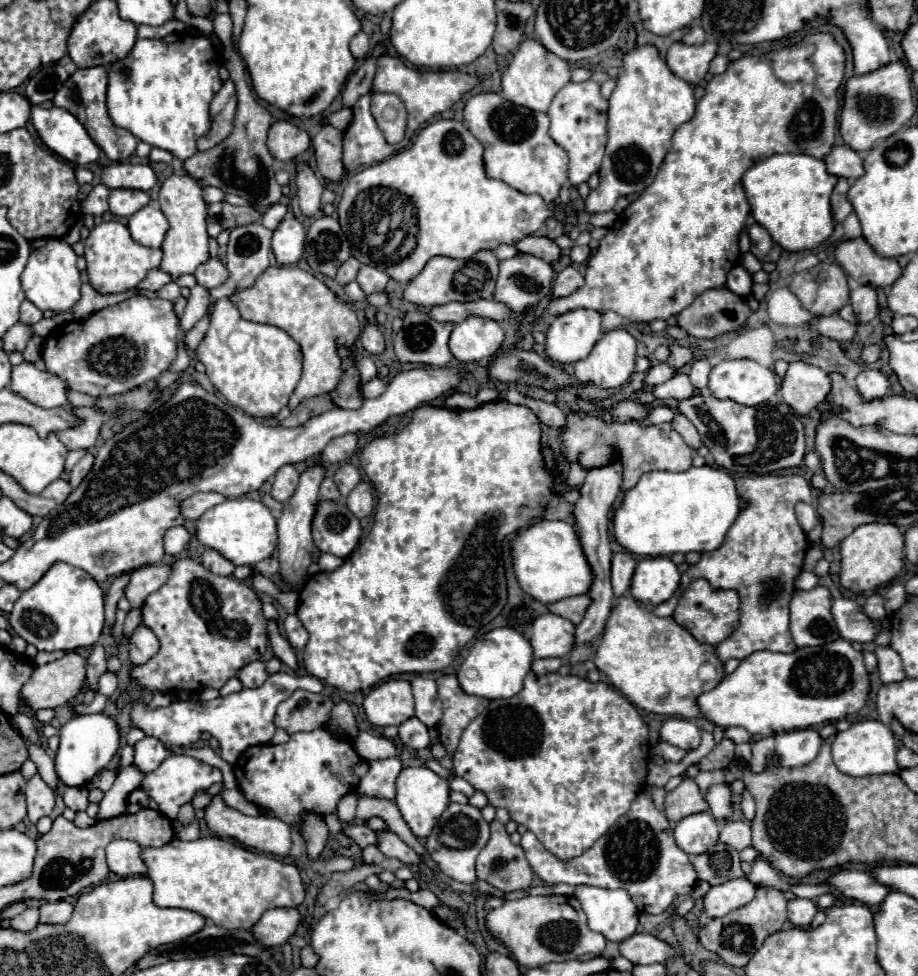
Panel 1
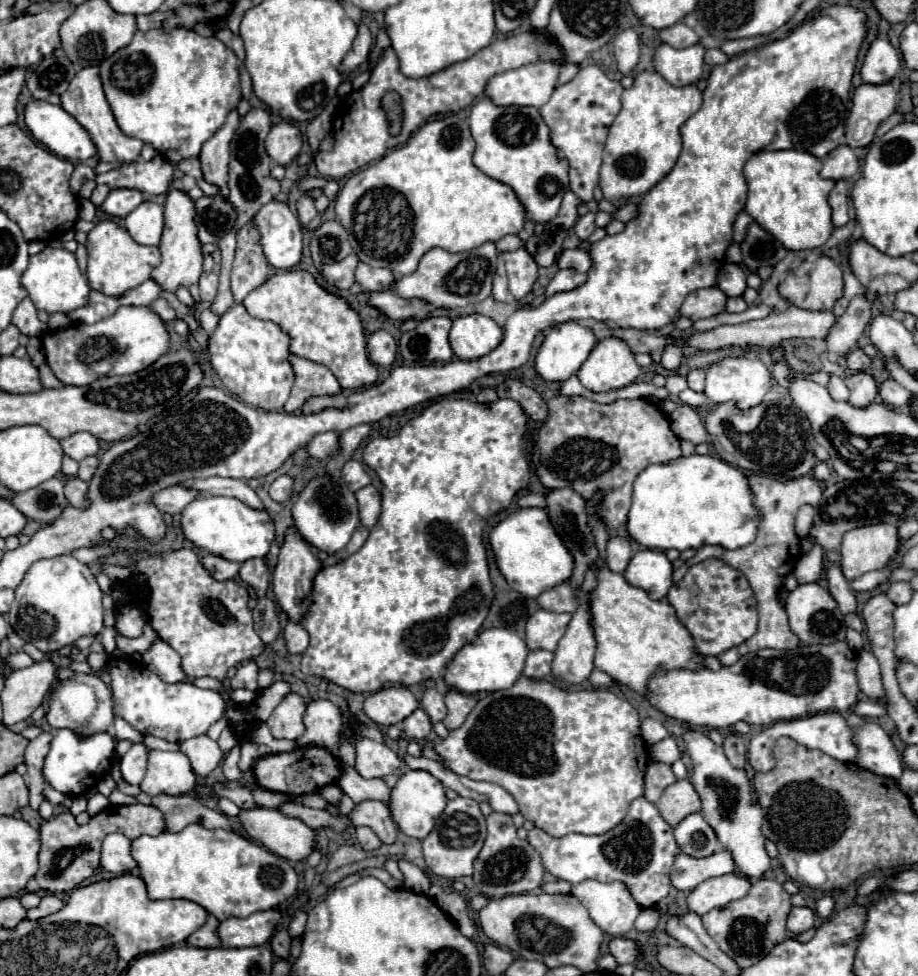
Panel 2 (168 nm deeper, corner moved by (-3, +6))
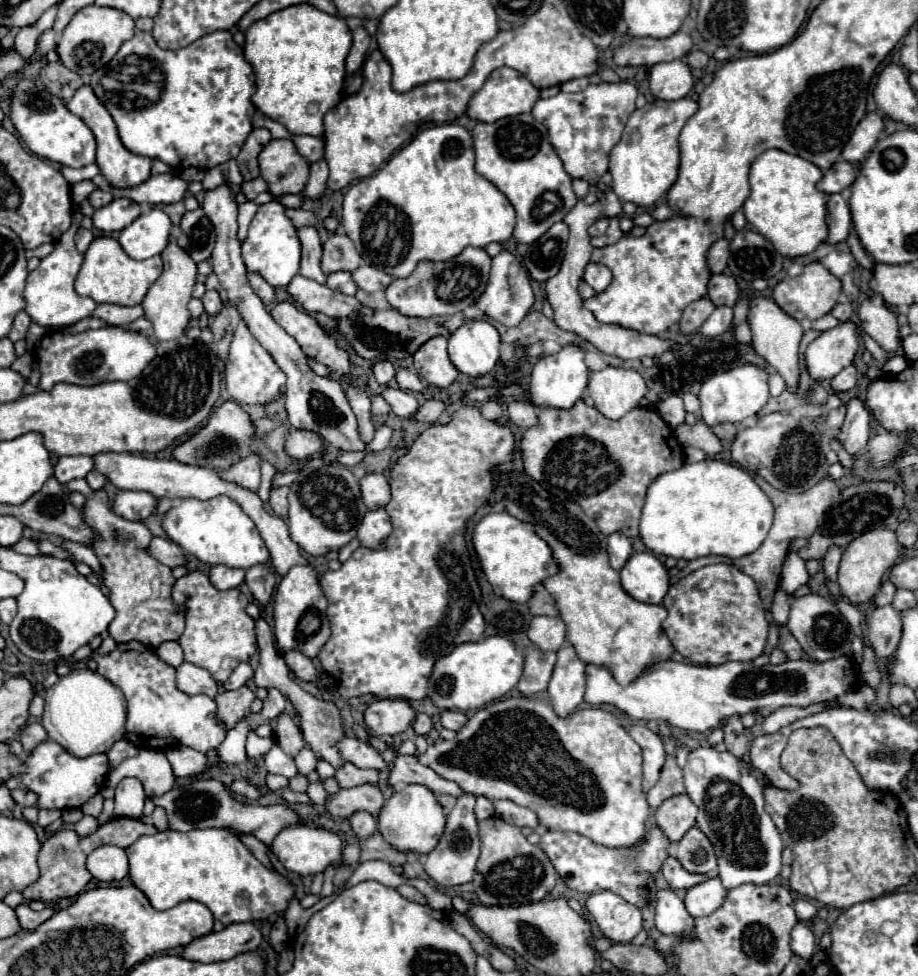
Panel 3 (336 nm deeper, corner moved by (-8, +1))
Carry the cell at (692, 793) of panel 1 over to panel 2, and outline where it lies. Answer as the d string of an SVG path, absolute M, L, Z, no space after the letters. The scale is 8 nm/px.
M677 780L665 788L655 806L667 824L677 826L685 816L701 810L701 800L689 780Z

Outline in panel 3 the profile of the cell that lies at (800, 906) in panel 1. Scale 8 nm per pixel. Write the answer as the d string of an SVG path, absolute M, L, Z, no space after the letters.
M798 921L792 931L792 951L806 959L810 959L814 953L814 933L804 921Z

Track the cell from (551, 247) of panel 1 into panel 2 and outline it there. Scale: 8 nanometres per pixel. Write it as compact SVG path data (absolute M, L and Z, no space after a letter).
M563 250L561 258L557 260L559 268L575 268L577 272L589 272L593 260L587 250Z

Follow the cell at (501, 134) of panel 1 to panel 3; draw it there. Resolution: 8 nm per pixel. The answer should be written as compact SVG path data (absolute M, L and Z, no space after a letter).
M532 113L506 117L494 123L480 121L476 123L472 137L476 151L476 171L494 183L516 209L518 219L514 227L514 239L518 243L534 243L554 223L562 221L578 201L572 191L572 179L564 171L560 157L548 141L546 127L536 121Z

